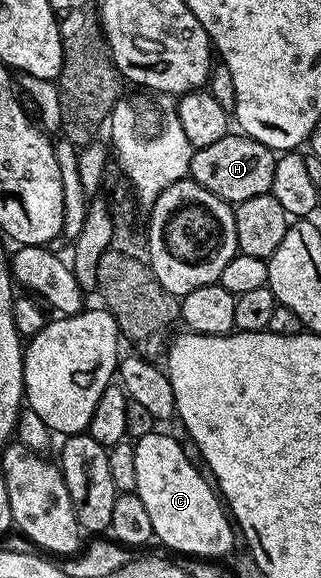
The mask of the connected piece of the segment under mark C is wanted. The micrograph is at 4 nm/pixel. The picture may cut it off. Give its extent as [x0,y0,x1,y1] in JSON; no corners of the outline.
[134,430,234,558]

